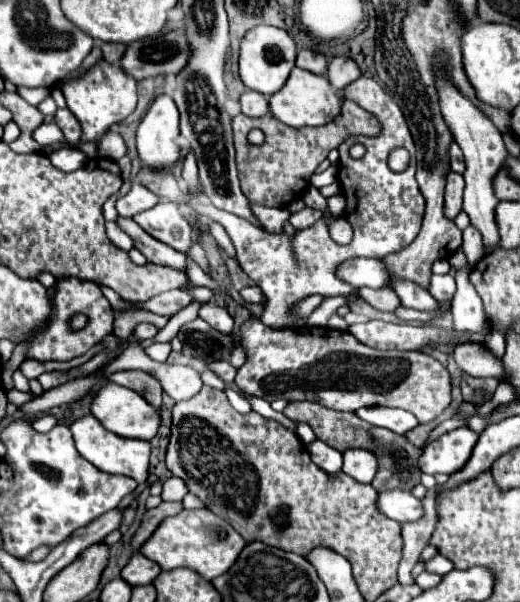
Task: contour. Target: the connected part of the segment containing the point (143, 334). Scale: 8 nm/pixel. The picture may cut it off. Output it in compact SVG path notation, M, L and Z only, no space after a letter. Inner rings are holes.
M143 322L143 324L135 326L135 330L133 330L133 334L135 334L139 340L155 338L155 334L157 334L157 332L159 332L159 328L157 328L157 326L151 326L151 324L147 324L147 322Z

